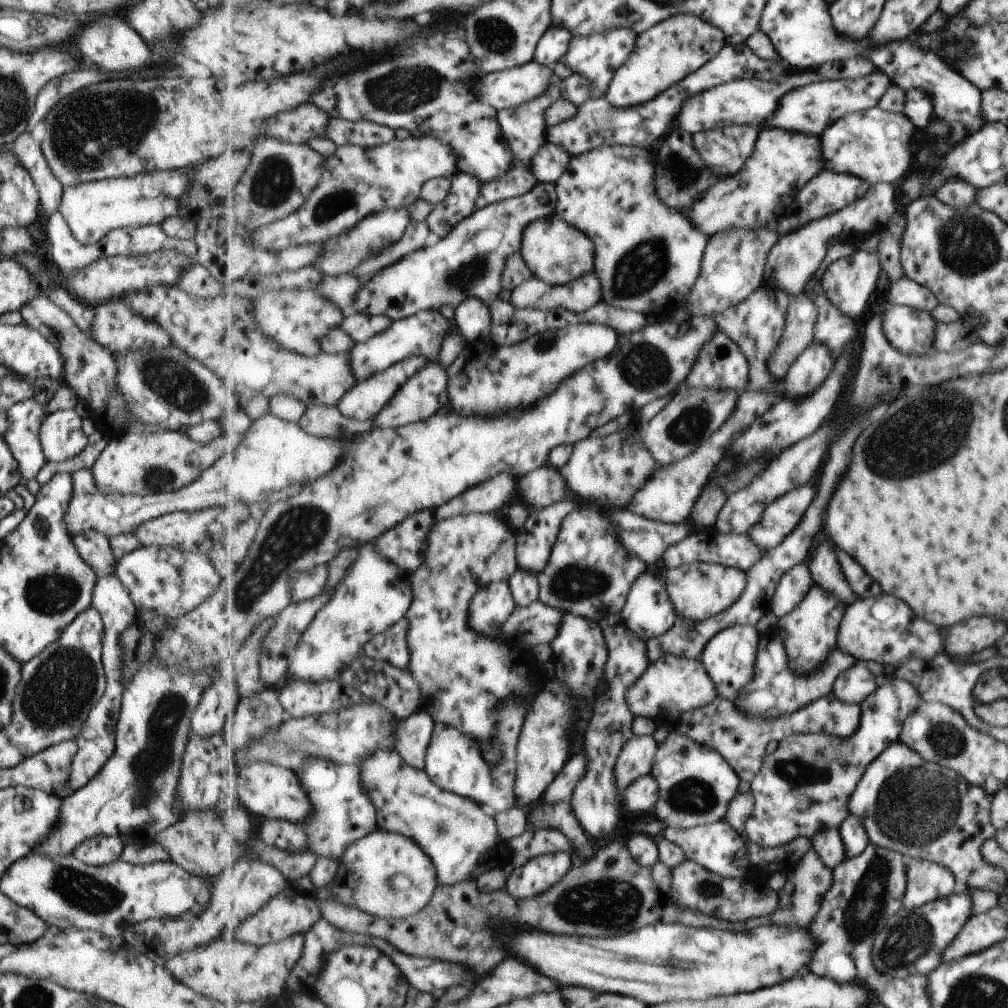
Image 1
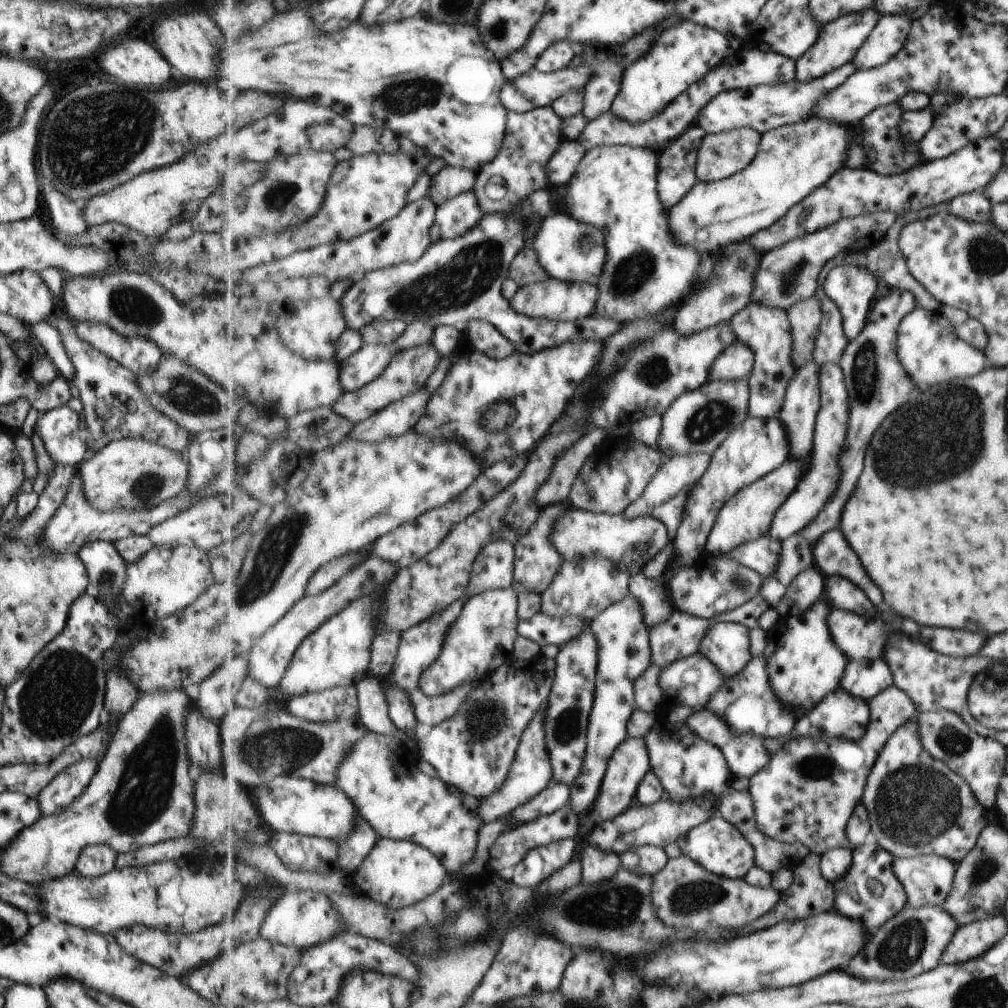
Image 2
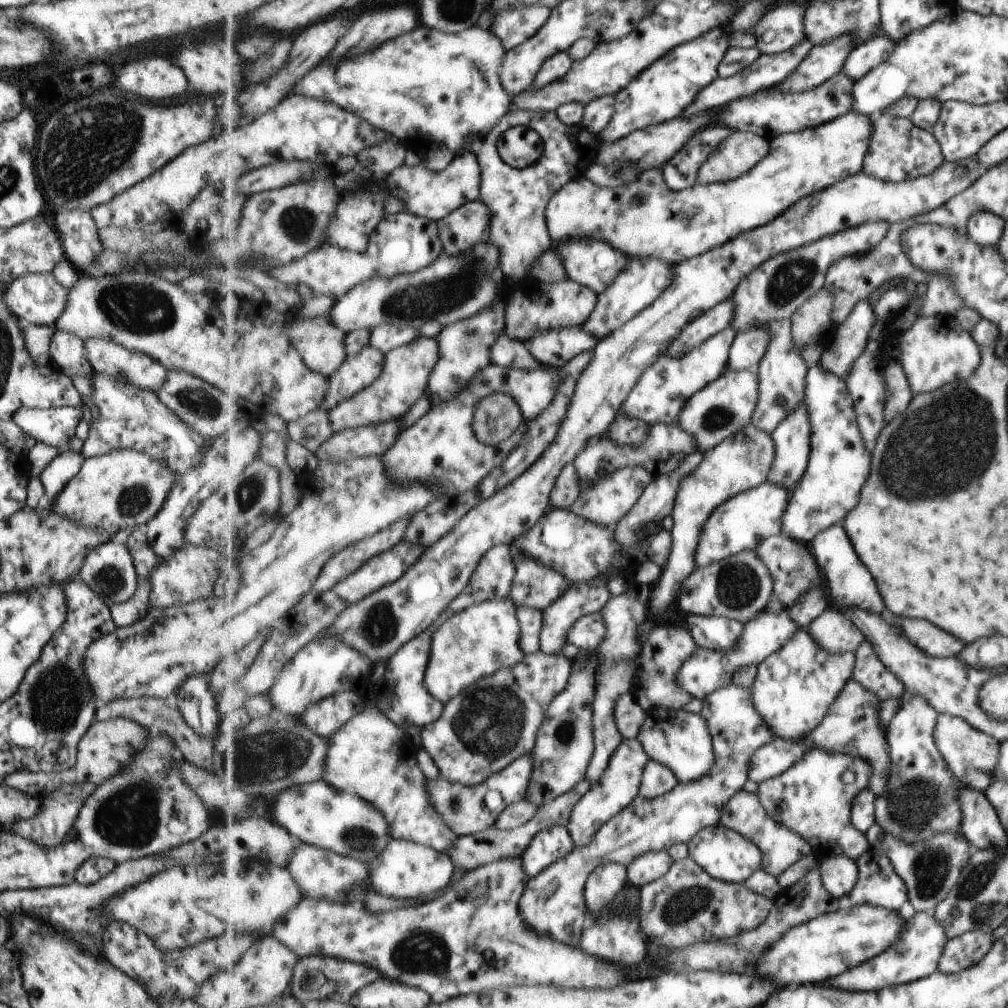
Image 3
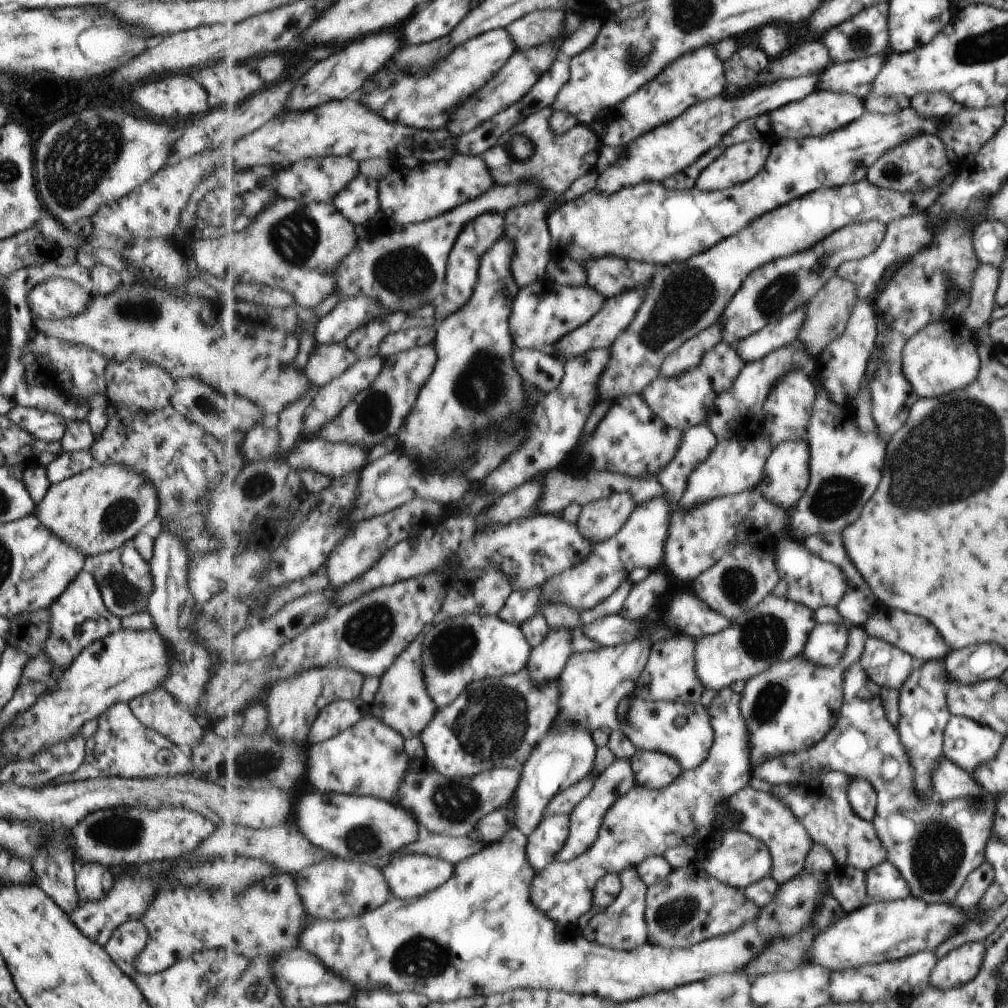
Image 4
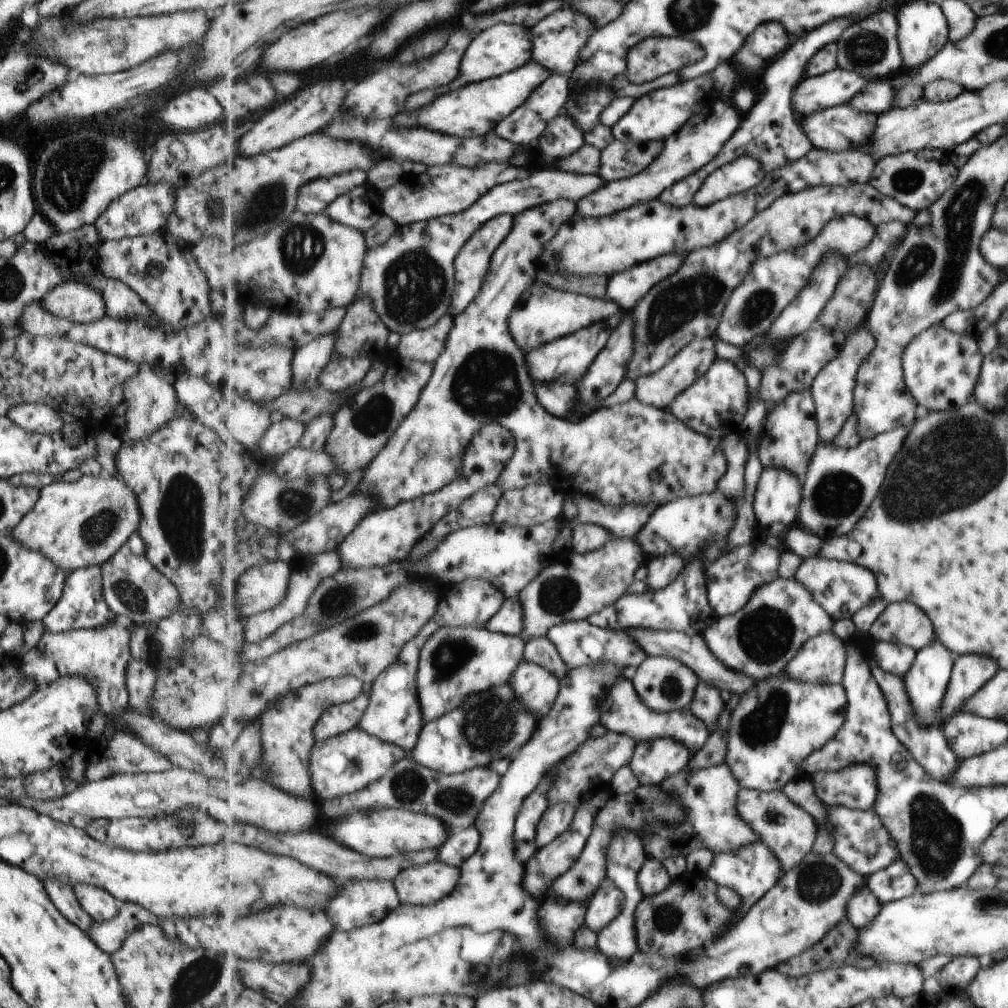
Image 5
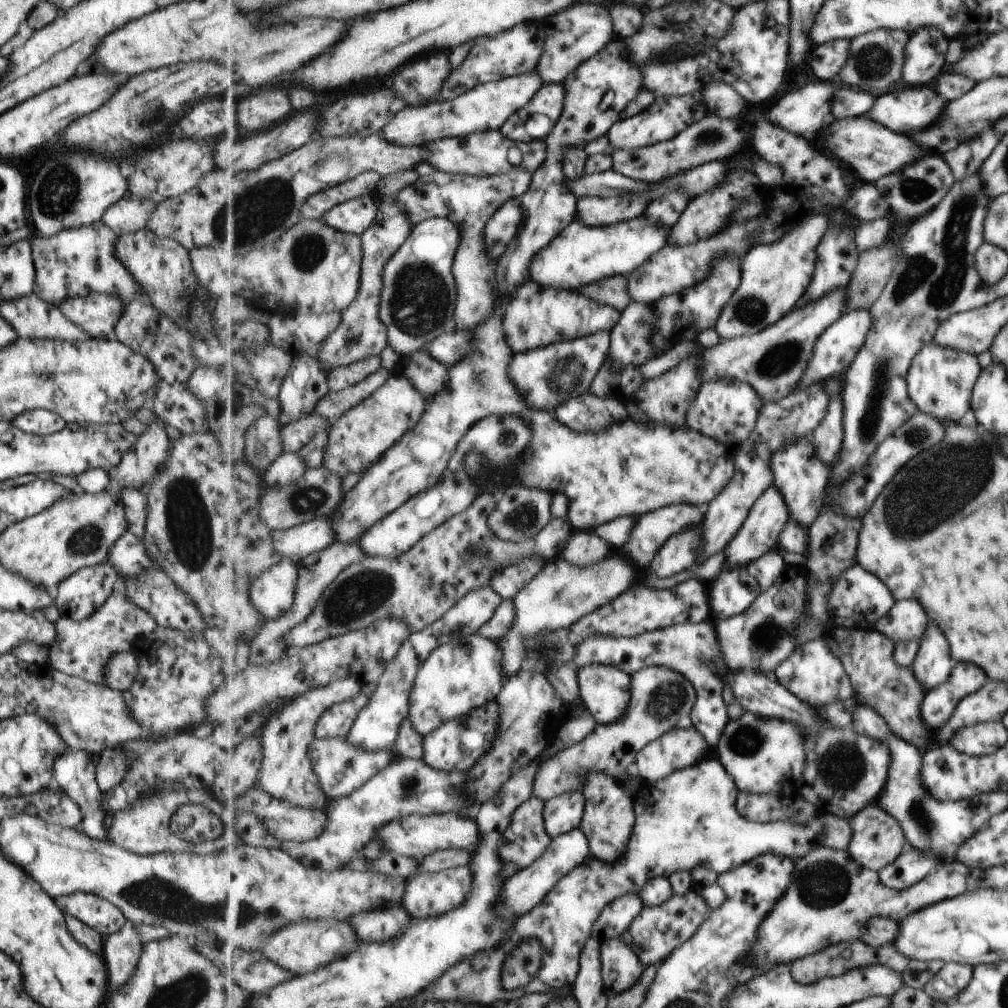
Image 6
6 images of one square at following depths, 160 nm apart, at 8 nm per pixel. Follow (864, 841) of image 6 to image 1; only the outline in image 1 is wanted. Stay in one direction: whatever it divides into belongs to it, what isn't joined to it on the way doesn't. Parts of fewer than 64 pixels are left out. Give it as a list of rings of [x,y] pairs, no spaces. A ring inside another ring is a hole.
[[[894,677],[862,702],[860,727],[849,738],[796,732],[774,745],[751,783],[756,803],[747,822],[747,839],[765,847],[784,847],[796,838],[813,840],[825,828],[839,828],[849,818],[852,794],[868,766],[889,743],[899,740],[905,720],[920,703],[916,688]]]

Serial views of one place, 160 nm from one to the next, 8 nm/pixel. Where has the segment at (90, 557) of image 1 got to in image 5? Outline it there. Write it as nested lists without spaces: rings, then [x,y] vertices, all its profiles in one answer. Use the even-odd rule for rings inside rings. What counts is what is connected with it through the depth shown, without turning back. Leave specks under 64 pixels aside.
[[[124,543],[109,560],[99,564],[103,600],[116,621],[123,626],[153,624],[179,608],[180,600],[173,584],[165,579],[144,556],[132,554]]]

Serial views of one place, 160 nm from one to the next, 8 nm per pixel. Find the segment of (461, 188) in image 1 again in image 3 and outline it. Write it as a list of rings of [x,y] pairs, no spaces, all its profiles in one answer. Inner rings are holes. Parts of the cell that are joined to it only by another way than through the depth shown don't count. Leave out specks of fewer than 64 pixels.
[[[481,200],[469,202],[451,212],[443,221],[437,221],[443,254],[459,256],[475,248],[475,244],[488,237],[490,225],[491,210]]]

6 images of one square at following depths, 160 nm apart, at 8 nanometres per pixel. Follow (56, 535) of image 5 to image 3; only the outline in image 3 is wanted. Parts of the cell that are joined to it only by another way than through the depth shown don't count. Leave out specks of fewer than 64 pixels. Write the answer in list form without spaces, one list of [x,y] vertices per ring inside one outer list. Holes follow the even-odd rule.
[[[115,448],[107,454],[85,458],[77,474],[63,486],[48,508],[57,516],[77,524],[101,528],[114,536],[120,533],[125,535],[157,515],[175,482],[175,474],[145,452]]]

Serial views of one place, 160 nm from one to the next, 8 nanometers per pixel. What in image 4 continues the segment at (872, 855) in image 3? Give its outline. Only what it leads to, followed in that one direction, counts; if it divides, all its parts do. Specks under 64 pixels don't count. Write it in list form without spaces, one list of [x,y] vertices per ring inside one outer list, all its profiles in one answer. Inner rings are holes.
[[[888,860],[867,871],[866,876],[869,894],[875,903],[904,899],[910,894],[907,883]]]

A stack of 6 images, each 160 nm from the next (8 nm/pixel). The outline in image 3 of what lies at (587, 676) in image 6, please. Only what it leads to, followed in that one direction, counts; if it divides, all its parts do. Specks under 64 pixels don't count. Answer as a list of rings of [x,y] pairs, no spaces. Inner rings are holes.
[[[663,707],[651,710],[647,713],[647,722],[643,724],[638,740],[650,758],[675,772],[679,783],[703,780],[716,763],[712,732],[701,713]]]

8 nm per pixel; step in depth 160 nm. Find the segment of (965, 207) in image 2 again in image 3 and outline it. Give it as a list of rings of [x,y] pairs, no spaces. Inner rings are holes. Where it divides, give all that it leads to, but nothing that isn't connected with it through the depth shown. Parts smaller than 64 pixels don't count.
[[[975,212],[965,222],[967,236],[976,241],[980,246],[993,246],[1000,240],[1004,231],[1004,221],[991,212]]]

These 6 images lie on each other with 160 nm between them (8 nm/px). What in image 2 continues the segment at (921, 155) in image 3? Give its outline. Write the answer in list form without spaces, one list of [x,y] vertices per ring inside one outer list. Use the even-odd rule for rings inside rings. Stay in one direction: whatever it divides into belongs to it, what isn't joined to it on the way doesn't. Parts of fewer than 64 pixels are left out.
[[[890,103],[887,106],[881,106],[876,108],[867,114],[863,120],[861,120],[862,128],[862,145],[864,150],[867,150],[867,156],[869,156],[869,162],[873,162],[871,169],[883,176],[890,176],[891,174],[901,174],[913,166],[917,166],[921,162],[921,156],[919,156],[919,150],[917,150],[918,142],[909,142],[905,144],[901,140],[901,134],[897,130],[897,124],[899,124],[899,118],[901,115],[901,108],[898,103]]]

